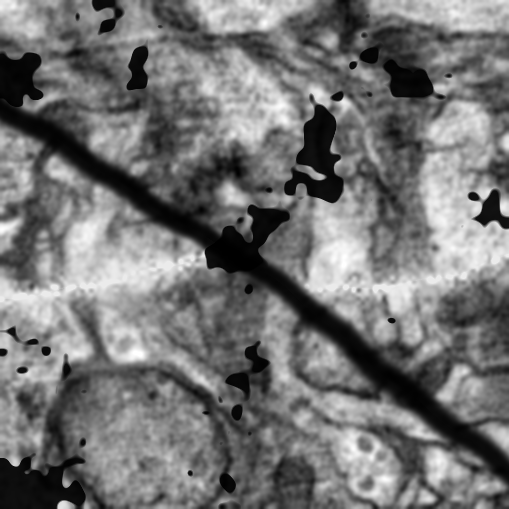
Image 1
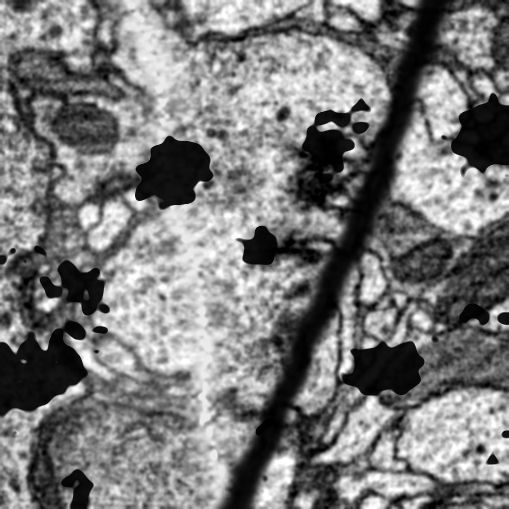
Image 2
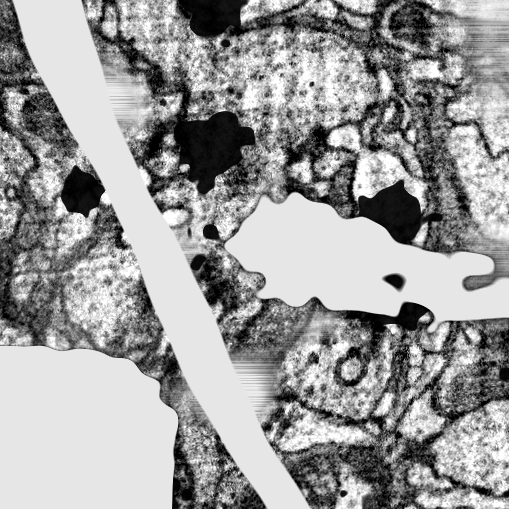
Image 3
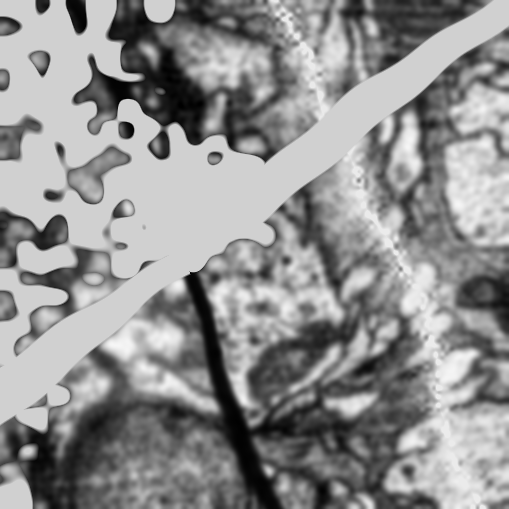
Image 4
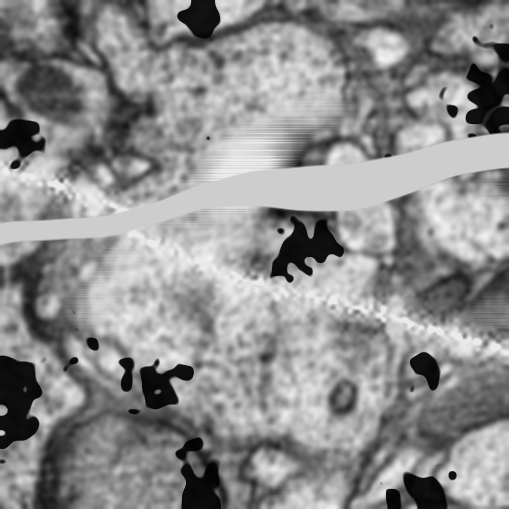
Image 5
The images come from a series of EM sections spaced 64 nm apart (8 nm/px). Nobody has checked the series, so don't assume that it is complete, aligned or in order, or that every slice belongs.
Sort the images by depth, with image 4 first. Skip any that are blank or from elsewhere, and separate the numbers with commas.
4, 1, 3, 2, 5

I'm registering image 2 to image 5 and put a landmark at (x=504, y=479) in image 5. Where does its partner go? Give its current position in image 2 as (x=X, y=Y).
(x=468, y=451)

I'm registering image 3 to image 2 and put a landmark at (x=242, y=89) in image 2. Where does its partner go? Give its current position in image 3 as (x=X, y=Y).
(x=246, y=83)

